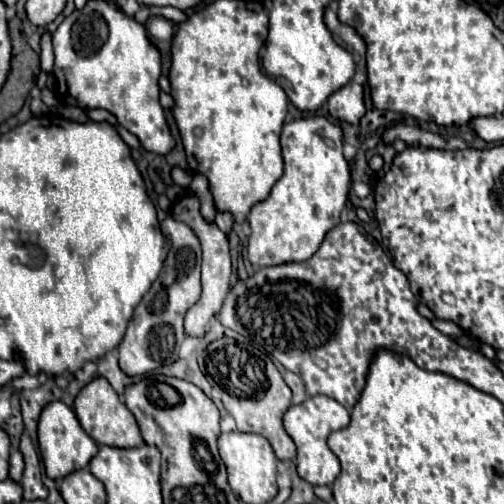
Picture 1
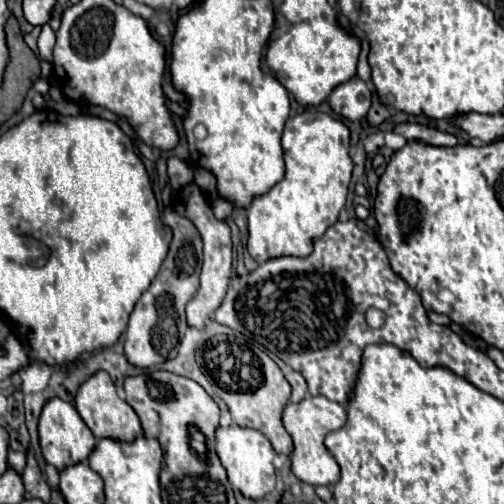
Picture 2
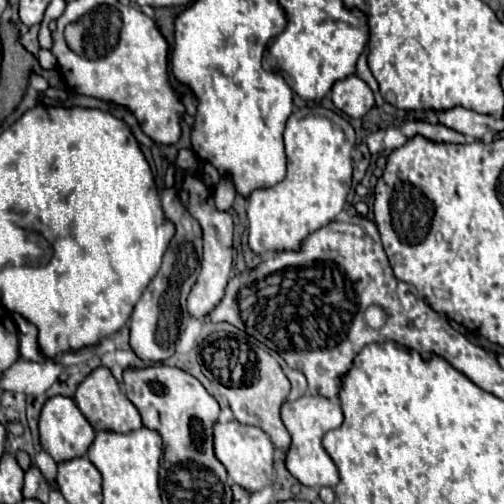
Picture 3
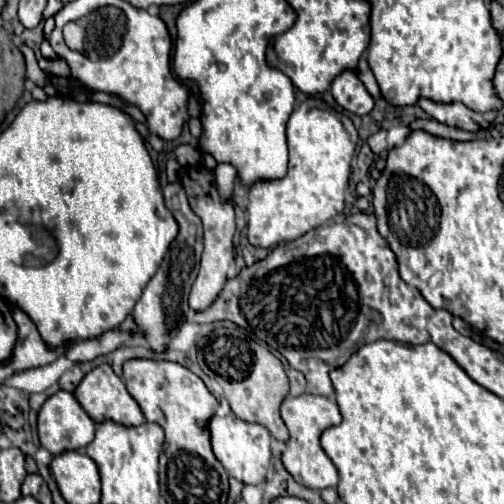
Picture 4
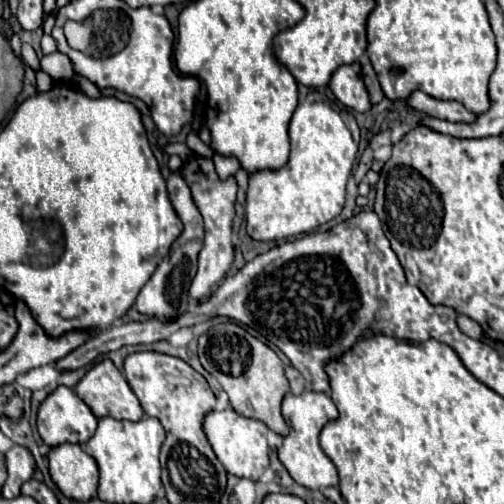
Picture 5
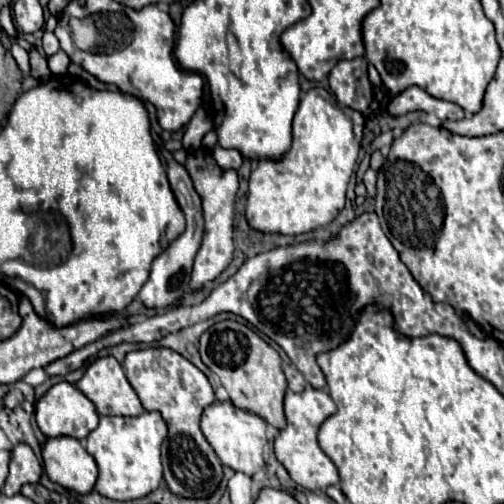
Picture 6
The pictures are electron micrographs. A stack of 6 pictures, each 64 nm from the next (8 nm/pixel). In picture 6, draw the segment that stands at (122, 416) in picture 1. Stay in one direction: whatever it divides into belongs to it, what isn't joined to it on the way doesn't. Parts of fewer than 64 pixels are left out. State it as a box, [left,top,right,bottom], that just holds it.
[76,356,144,416]

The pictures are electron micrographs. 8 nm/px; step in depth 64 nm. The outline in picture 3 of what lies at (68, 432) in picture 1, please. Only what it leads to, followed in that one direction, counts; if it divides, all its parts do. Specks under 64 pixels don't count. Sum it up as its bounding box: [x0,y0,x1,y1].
[38,396,94,460]

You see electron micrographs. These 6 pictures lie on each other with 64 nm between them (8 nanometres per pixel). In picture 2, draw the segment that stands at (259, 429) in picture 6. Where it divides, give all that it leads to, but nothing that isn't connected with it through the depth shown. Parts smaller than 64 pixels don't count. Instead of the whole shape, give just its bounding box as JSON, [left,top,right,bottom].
[216,426,276,498]

